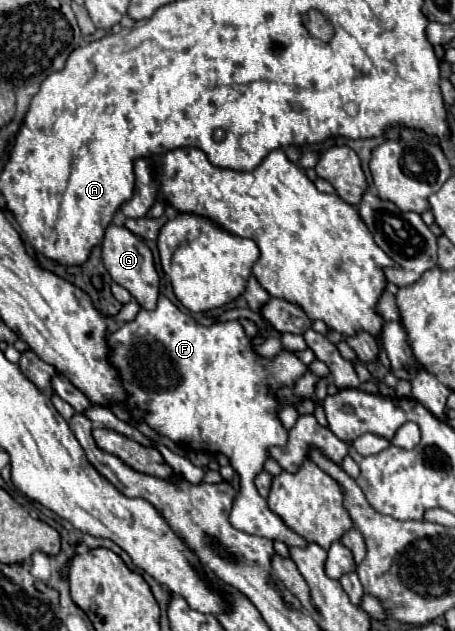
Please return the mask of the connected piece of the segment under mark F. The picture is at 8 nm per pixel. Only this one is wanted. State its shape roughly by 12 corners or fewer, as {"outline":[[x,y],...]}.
{"outline":[[165,295],[107,339],[127,405],[241,479],[229,523],[307,547],[253,483],[287,443],[271,393],[307,365],[253,353]]}

